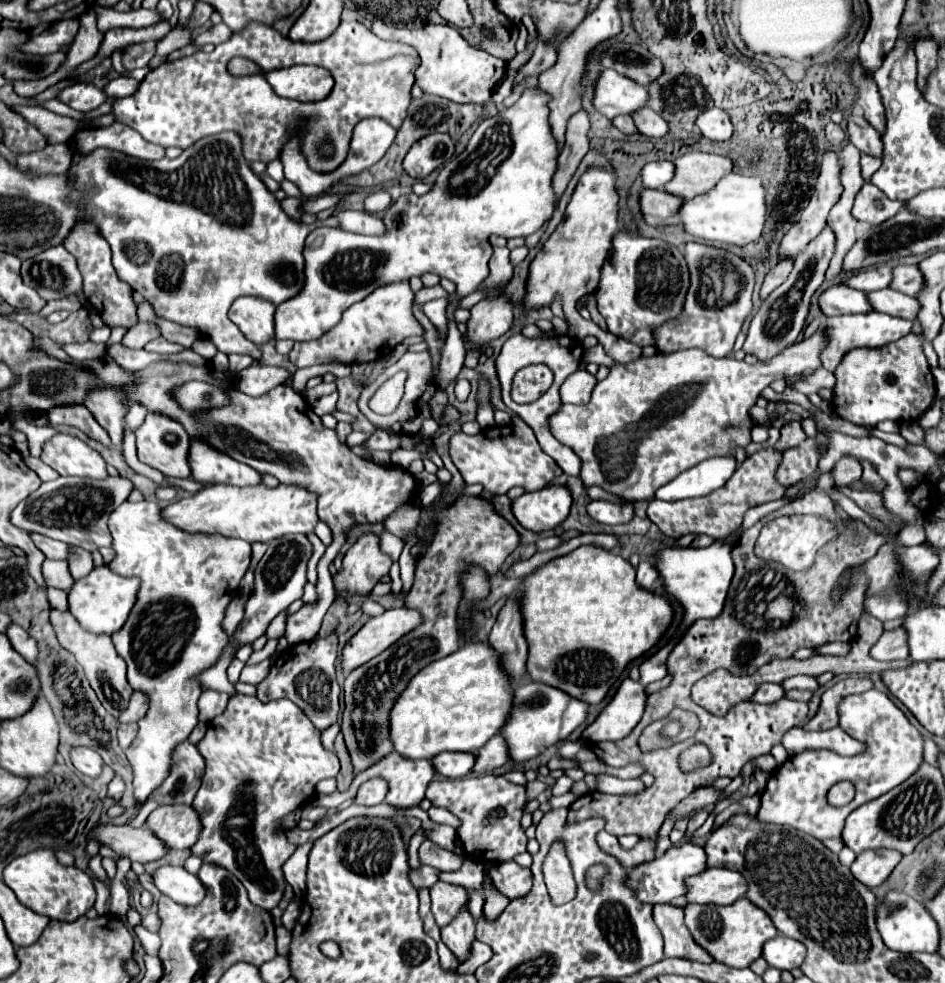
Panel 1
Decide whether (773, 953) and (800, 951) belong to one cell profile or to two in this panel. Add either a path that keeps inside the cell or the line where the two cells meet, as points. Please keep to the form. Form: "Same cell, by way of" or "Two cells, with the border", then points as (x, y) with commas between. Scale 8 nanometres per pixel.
Same cell, by way of (786, 955)

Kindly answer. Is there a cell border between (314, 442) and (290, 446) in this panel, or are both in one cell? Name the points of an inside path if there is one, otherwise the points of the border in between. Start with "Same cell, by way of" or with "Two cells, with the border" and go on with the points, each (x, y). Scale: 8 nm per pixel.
Same cell, by way of (302, 445)

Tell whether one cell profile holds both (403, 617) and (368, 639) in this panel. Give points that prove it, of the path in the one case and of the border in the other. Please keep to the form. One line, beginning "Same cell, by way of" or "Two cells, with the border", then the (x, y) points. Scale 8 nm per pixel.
Same cell, by way of (386, 629)

